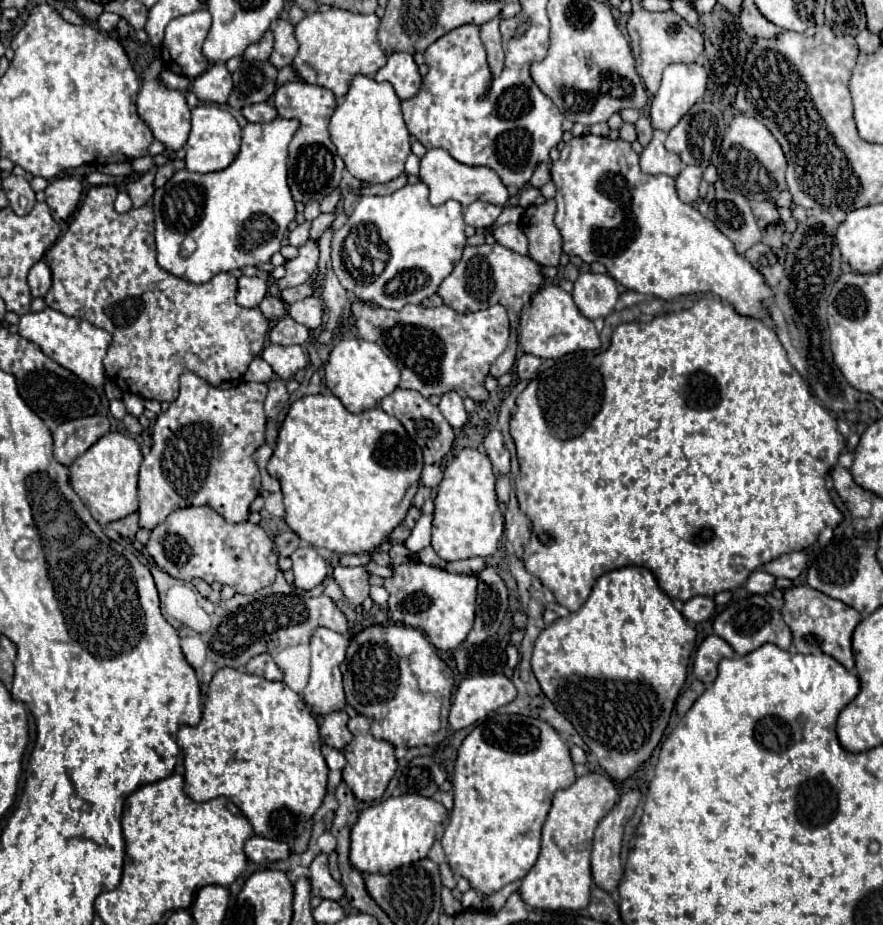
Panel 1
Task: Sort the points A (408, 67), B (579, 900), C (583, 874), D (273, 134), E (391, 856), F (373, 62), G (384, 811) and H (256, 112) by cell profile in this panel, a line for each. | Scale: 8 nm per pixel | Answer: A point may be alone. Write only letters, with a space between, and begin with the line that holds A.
A
B C
D
E G
F
H

